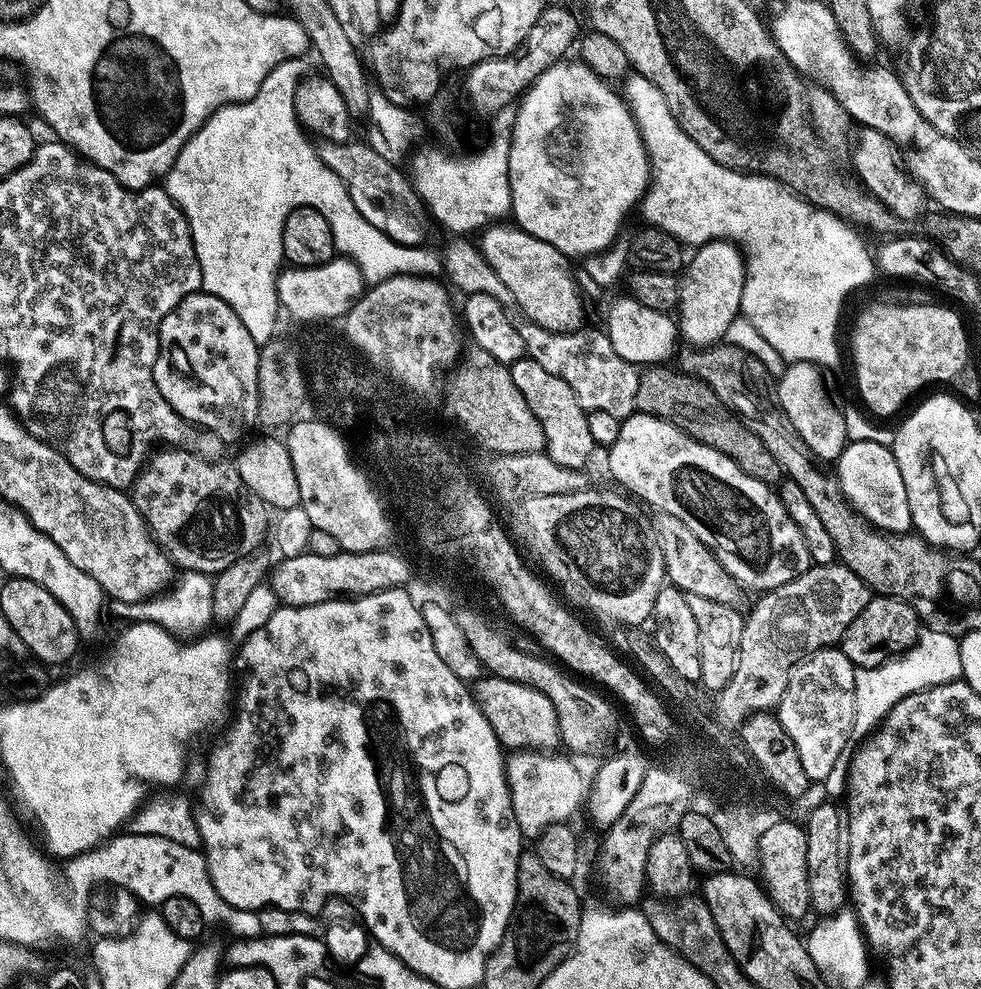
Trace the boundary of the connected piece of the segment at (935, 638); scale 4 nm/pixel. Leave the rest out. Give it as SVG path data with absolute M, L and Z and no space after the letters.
M925 631L915 647L903 656L894 656L876 668L856 668L857 708L853 718L853 733L868 734L883 720L884 715L902 698L934 686L949 684L962 677L960 641L950 634Z

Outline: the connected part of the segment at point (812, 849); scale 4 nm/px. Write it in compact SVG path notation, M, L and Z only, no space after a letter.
M820 804L806 823L806 870L810 878L811 911L820 918L845 911L848 890L848 826L846 816L832 804Z

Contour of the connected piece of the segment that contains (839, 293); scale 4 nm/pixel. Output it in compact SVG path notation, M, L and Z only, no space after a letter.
M632 74L623 84L624 103L632 111L648 152L648 190L638 205L638 212L644 215L643 223L661 228L685 246L708 244L711 240L729 240L736 245L744 253L746 269L740 311L758 329L758 334L762 334L786 362L806 360L820 366L838 363L840 348L836 345L836 327L840 324L844 299L855 288L870 283L872 275L878 272L873 253L872 256L868 253L863 238L856 233L859 231L847 220L809 204L803 196L774 178L740 172L716 162L684 132L654 82Z

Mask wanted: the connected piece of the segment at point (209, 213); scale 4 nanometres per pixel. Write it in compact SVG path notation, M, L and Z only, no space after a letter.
M285 62L274 66L274 70L270 70L270 74L266 74L266 82L262 82L262 86L258 90L258 94L254 98L244 100L240 104L228 104L224 108L217 108L216 113L212 115L202 127L186 142L186 146L180 148L178 158L172 164L172 168L162 180L162 187L167 192L168 197L184 211L184 217L188 220L188 225L192 231L192 241L194 242L194 250L196 257L200 263L200 286L203 291L222 298L222 302L226 302L226 306L230 306L230 310L234 310L234 314L238 314L238 318L242 318L242 326L246 326L246 330L250 333L250 338L254 338L257 346L266 343L267 340L273 339L277 335L276 332L276 315L282 312L280 299L276 293L276 278L282 271L282 265L285 263L284 247L282 246L282 234L286 226L286 218L296 208L316 208L326 218L326 222L330 222L330 230L334 234L334 242L336 243L337 253L341 257L347 257L357 264L358 270L364 276L365 281L369 285L376 285L391 276L423 276L435 277L441 271L442 260L439 255L436 256L432 252L427 252L422 246L412 247L410 245L399 244L392 241L391 238L381 230L375 229L374 226L366 222L362 214L354 206L351 201L351 194L348 193L348 187L340 180L338 174L334 172L320 157L317 145L312 145L313 141L309 139L303 128L300 127L296 111L294 110L294 94L296 87L300 85L302 79L301 73L296 73L297 65L292 62Z

